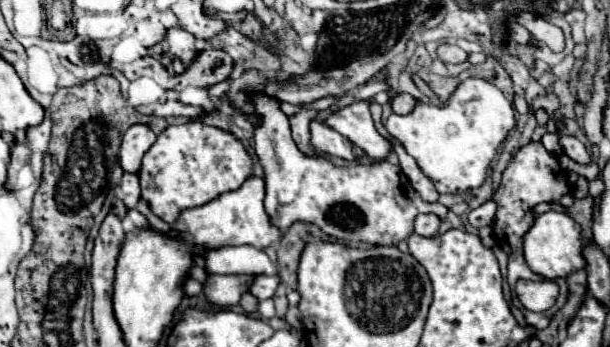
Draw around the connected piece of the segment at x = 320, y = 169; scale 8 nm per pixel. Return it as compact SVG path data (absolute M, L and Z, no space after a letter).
M263 93L253 95L255 113L263 117L263 123L255 127L255 153L259 157L259 163L265 171L265 185L267 185L267 197L265 197L265 209L271 217L271 221L281 229L287 231L293 223L313 223L317 225L325 235L347 241L347 243L369 243L373 247L377 245L397 245L399 241L407 241L413 233L413 221L421 213L431 211L447 211L441 203L425 203L419 193L411 187L409 179L401 171L399 165L393 165L391 161L383 159L371 165L343 165L337 167L331 161L327 161L321 155L307 157L303 151L297 149L295 141L289 137L289 121L287 115L279 109L279 101L273 97L267 97Z

